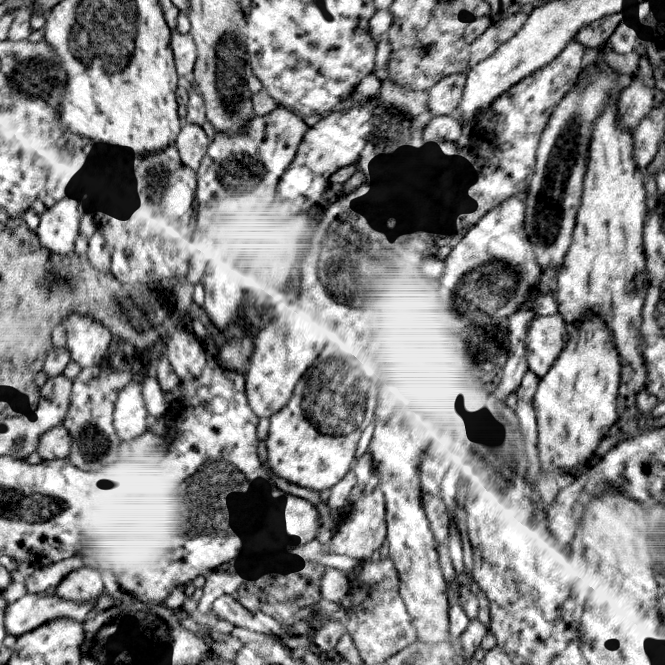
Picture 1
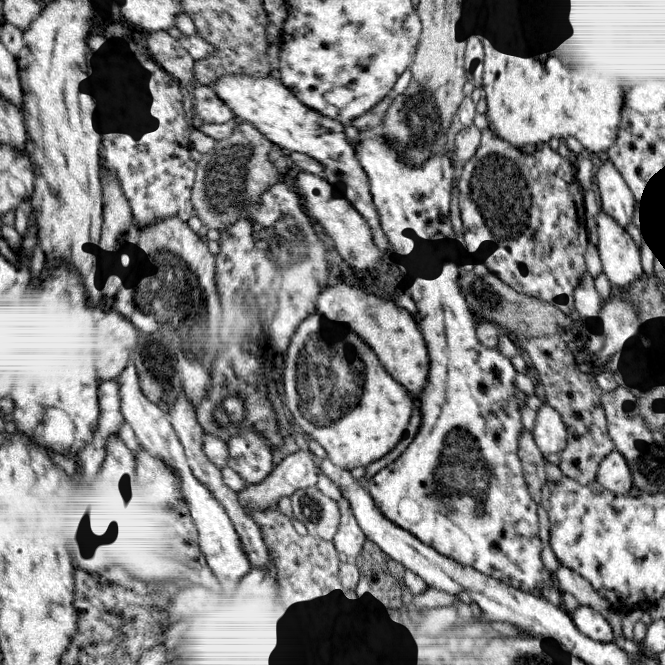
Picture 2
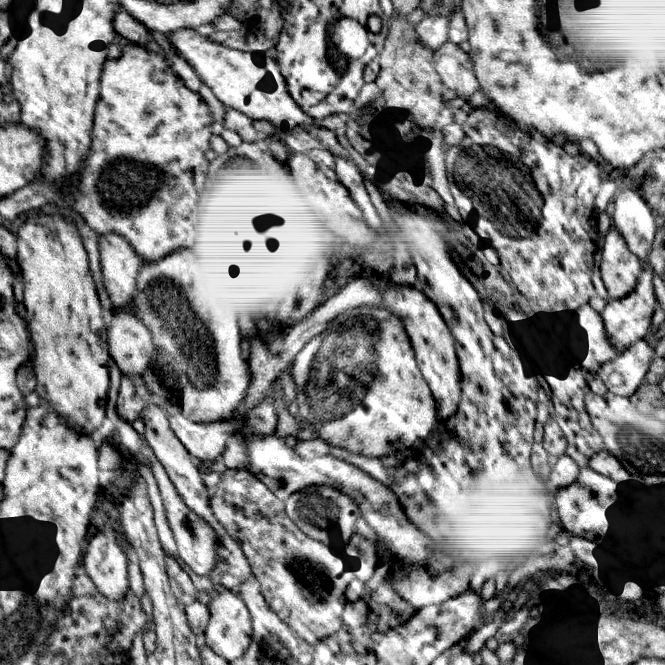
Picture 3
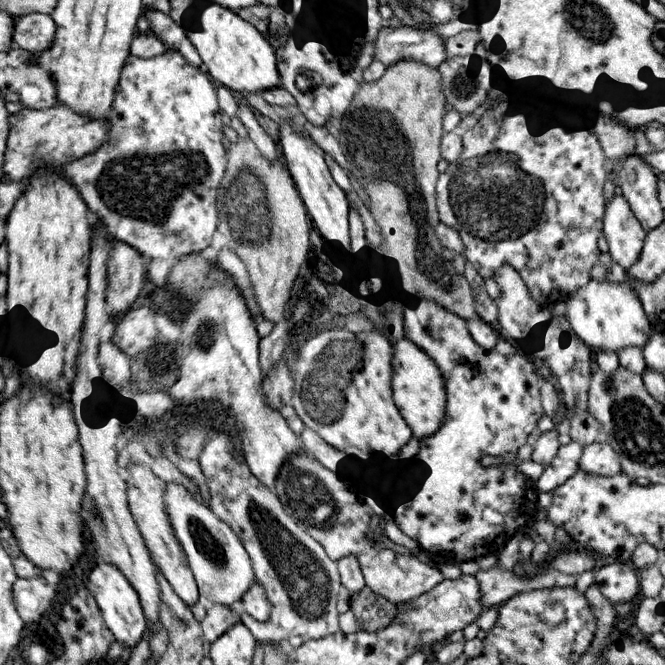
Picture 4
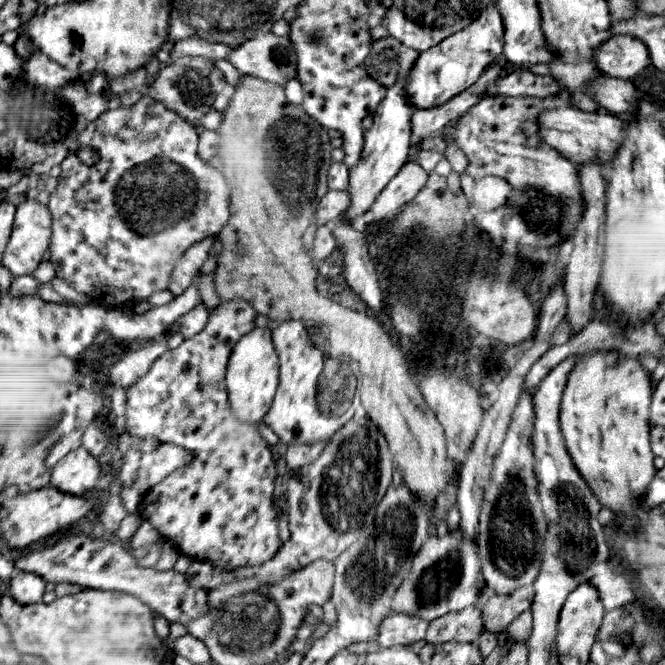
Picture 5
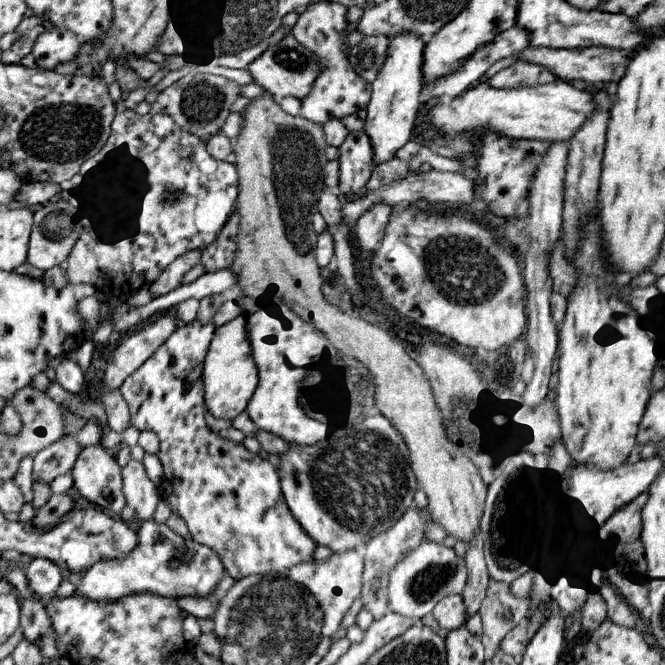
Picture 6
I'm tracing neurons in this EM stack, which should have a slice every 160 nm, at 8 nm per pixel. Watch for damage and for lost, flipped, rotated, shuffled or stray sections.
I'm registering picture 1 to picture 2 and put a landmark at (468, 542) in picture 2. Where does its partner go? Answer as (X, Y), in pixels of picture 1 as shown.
(200, 536)

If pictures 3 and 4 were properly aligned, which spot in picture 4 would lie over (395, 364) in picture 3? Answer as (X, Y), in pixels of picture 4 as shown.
(372, 395)

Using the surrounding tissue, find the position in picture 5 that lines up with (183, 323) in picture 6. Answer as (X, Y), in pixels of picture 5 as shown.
(190, 334)

